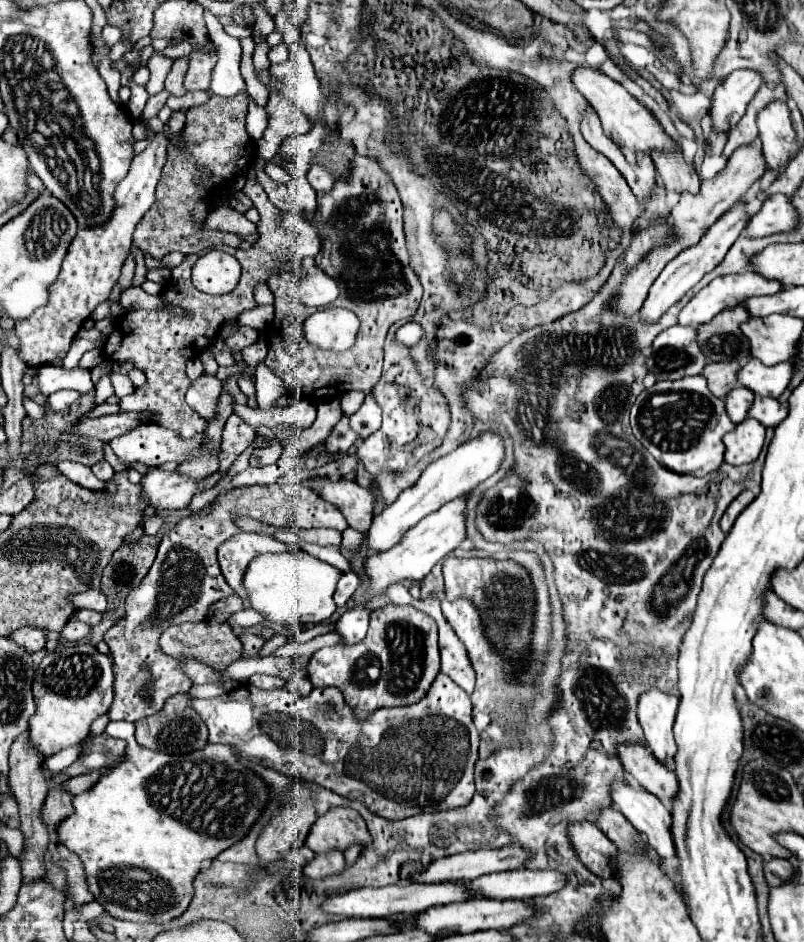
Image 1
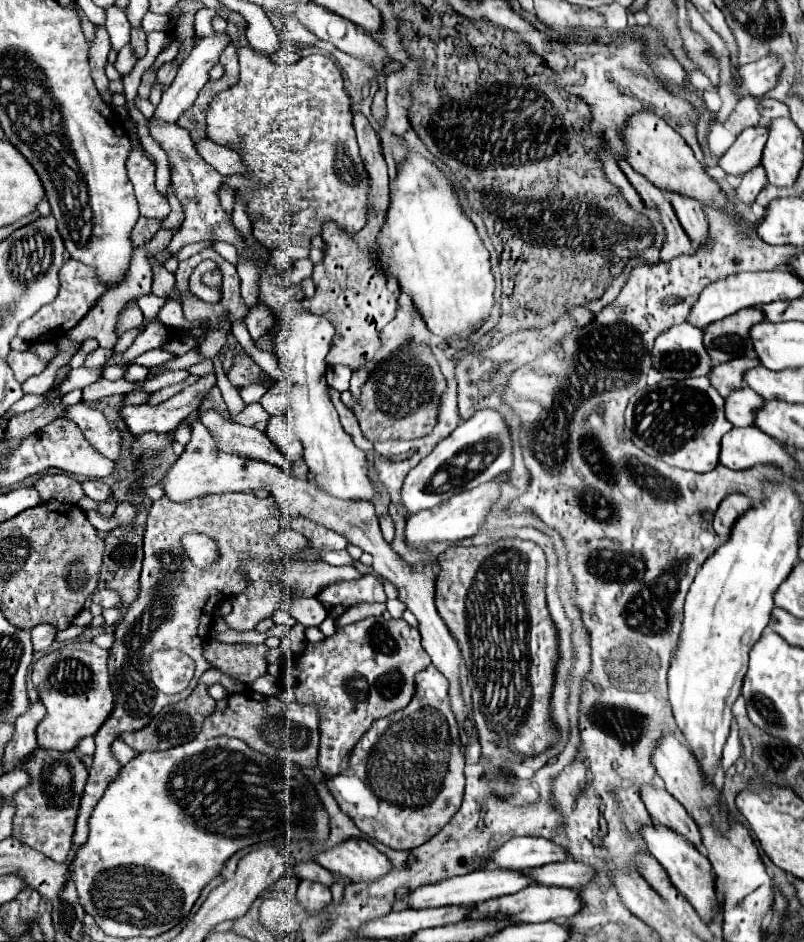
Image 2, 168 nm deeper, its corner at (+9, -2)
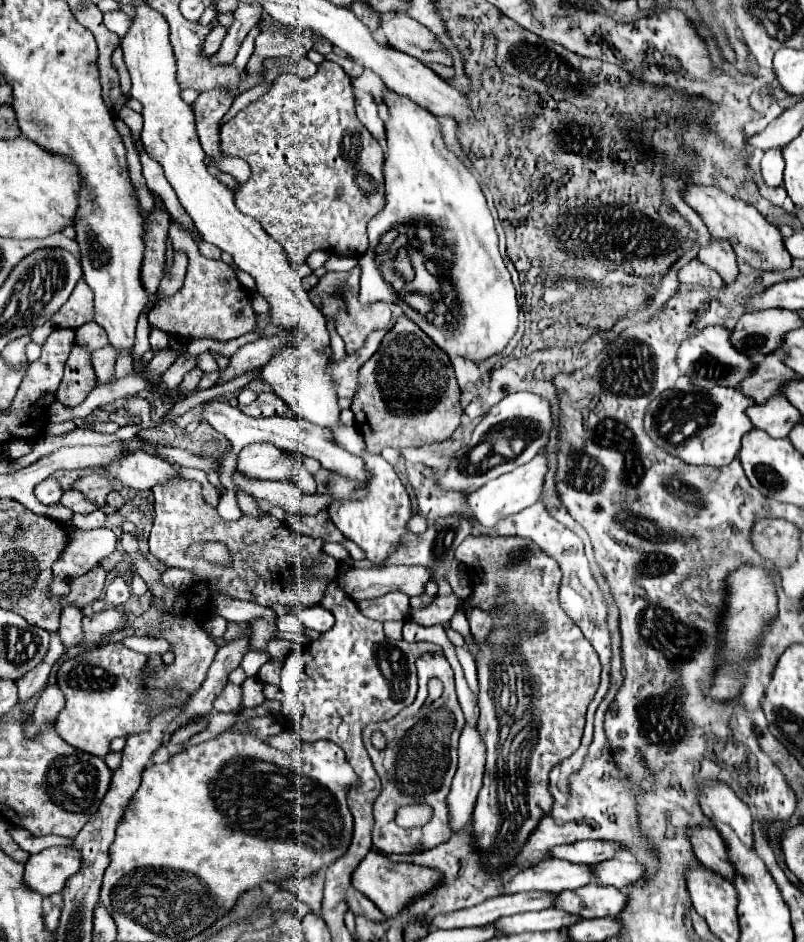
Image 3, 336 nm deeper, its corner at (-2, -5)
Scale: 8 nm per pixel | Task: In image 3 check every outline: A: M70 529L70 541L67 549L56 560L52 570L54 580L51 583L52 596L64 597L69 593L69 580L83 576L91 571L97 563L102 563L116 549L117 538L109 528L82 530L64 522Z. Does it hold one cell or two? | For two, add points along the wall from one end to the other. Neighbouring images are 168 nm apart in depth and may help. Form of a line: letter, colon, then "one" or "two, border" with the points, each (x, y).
A: one

